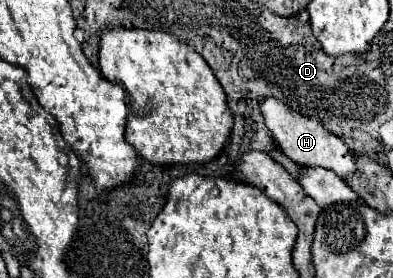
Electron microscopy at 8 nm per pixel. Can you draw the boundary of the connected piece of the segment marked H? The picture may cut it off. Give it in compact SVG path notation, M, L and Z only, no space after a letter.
M266 98L260 104L262 116L266 120L266 126L270 128L270 132L274 134L278 148L296 164L300 166L322 166L328 168L332 172L336 172L340 178L352 176L356 172L356 158L350 152L350 148L334 134L330 134L320 122L306 118L294 110L288 110L282 102L274 100L274 98Z

